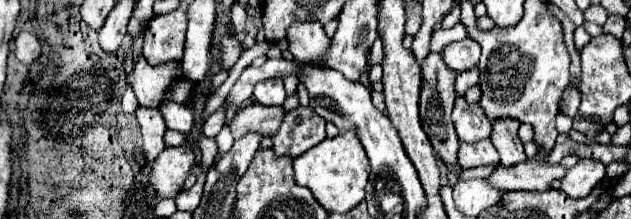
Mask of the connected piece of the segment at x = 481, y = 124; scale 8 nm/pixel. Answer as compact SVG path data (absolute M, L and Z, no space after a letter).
M463 98L455 100L453 124L461 142L479 142L491 136L491 126L477 104L467 104Z

